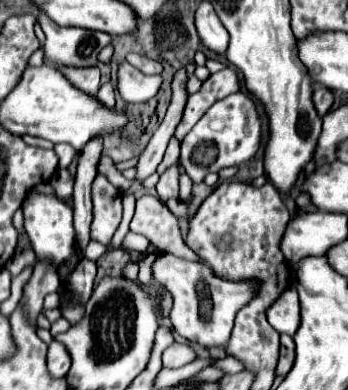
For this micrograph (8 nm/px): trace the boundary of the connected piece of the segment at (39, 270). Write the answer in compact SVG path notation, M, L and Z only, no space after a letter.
M43 261L43 263L37 263L33 267L33 275L25 283L23 295L21 295L21 301L19 301L19 305L23 307L23 315L27 315L27 321L33 327L50 329L51 323L41 313L43 311L43 299L45 299L47 293L57 291L59 285L61 285L61 279L59 279L57 271L51 267L51 263Z

